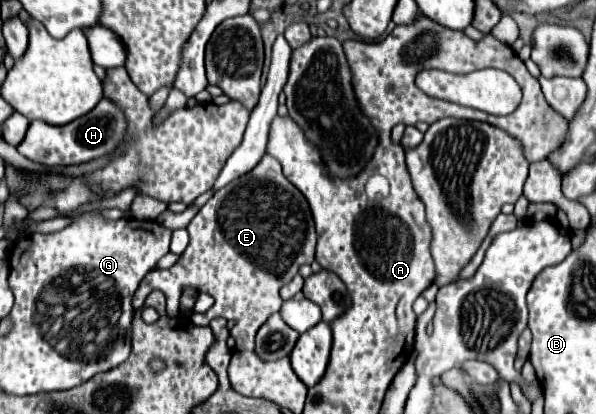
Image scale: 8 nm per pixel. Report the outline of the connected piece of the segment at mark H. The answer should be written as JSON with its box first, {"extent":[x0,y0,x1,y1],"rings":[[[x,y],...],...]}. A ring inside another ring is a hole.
{"extent":[16,99,126,167],"rings":[[[102,99],[90,113],[62,127],[48,125],[44,121],[32,121],[22,143],[16,149],[20,155],[44,167],[70,167],[110,155],[124,139],[124,133],[126,133],[126,119],[122,111],[112,101]]]}

